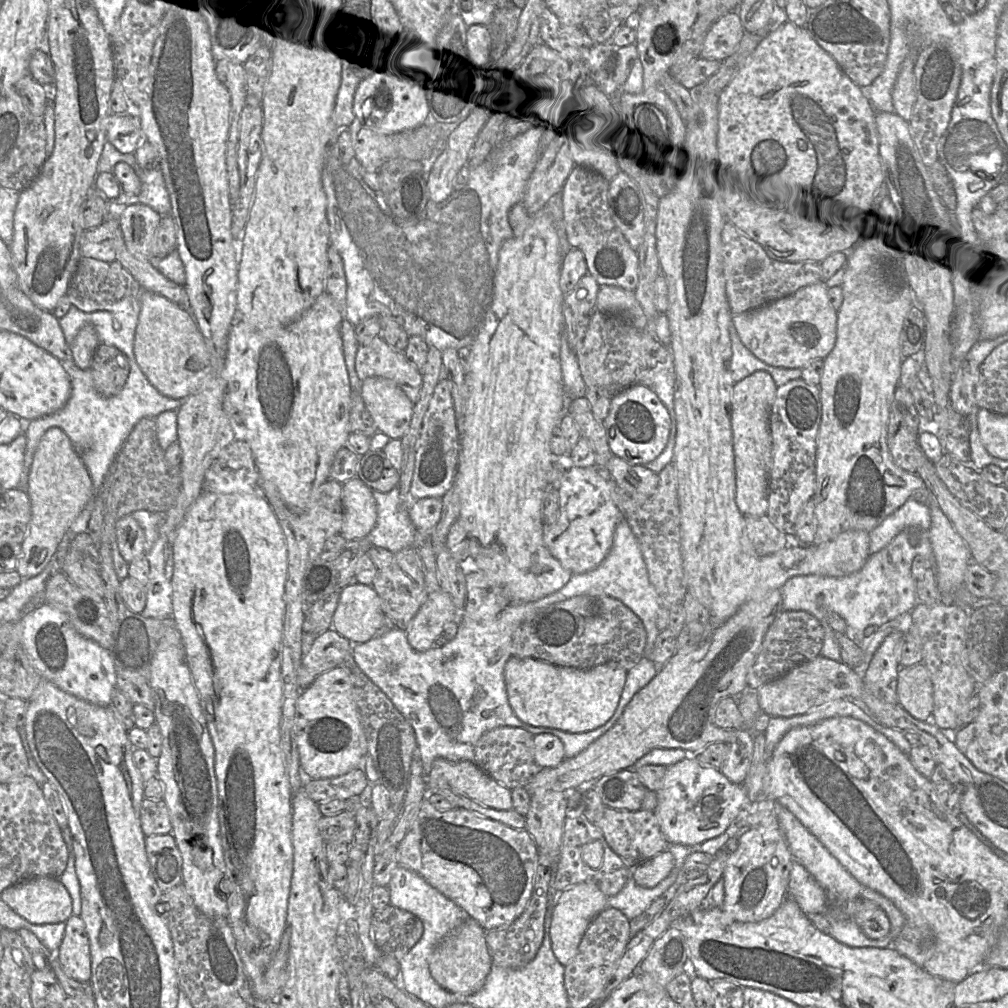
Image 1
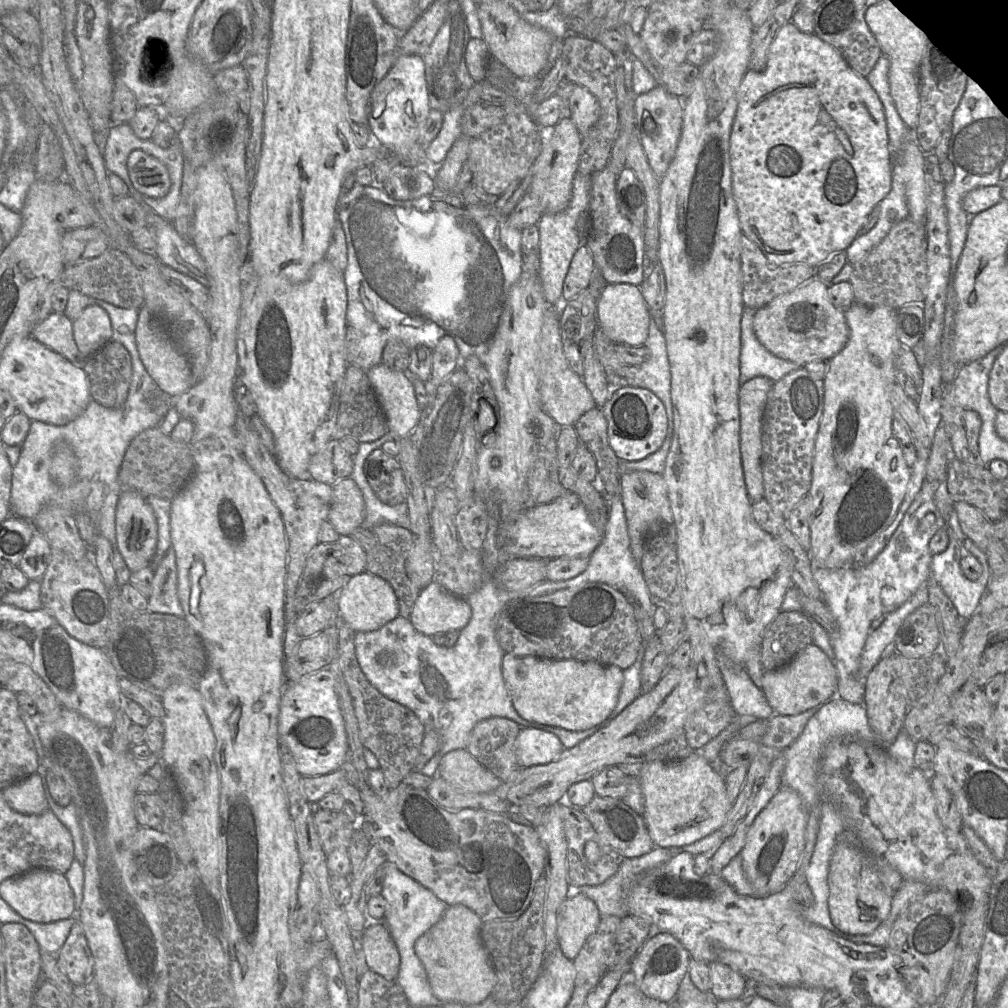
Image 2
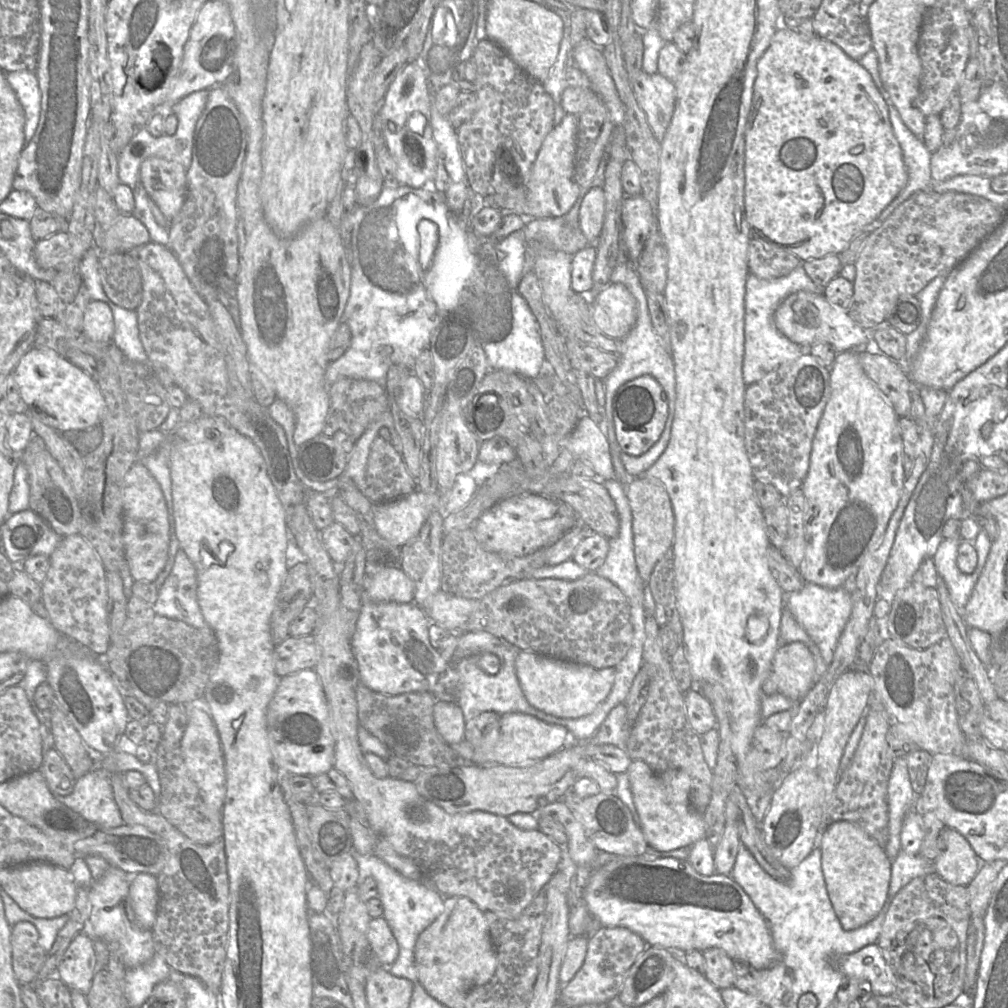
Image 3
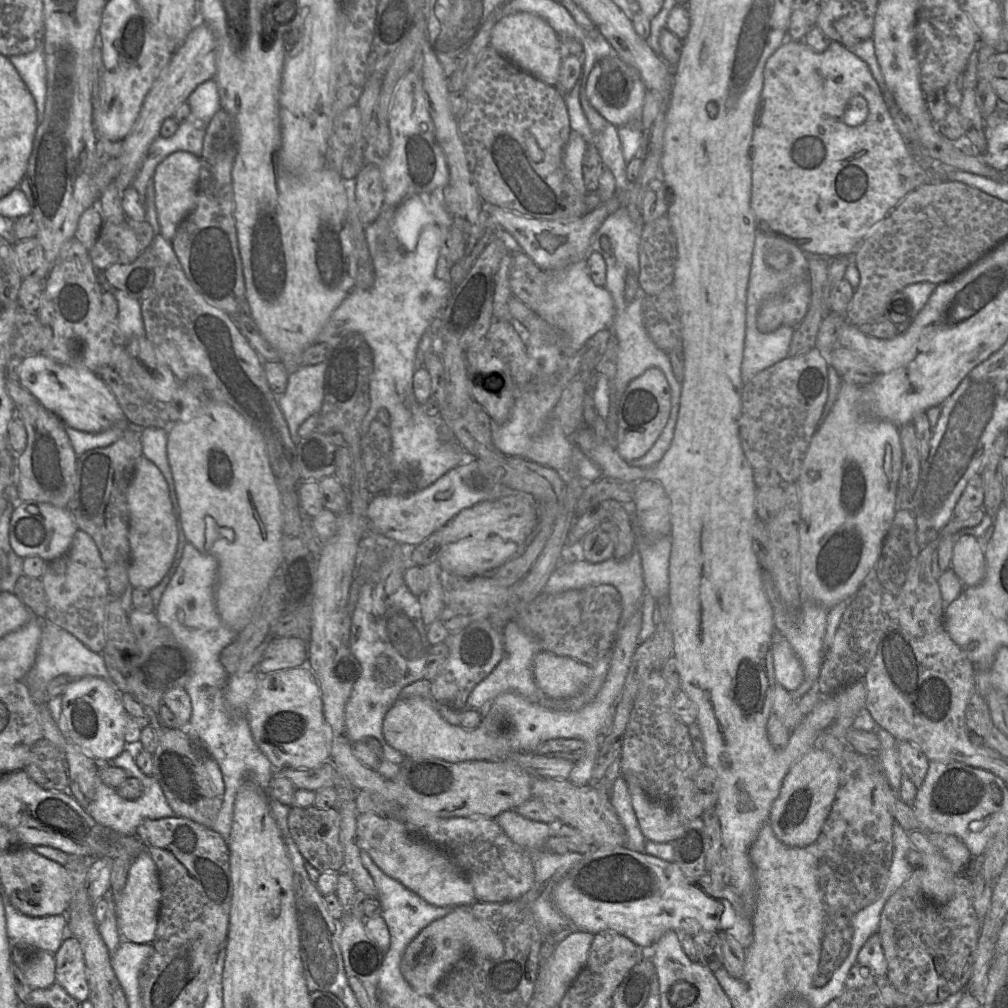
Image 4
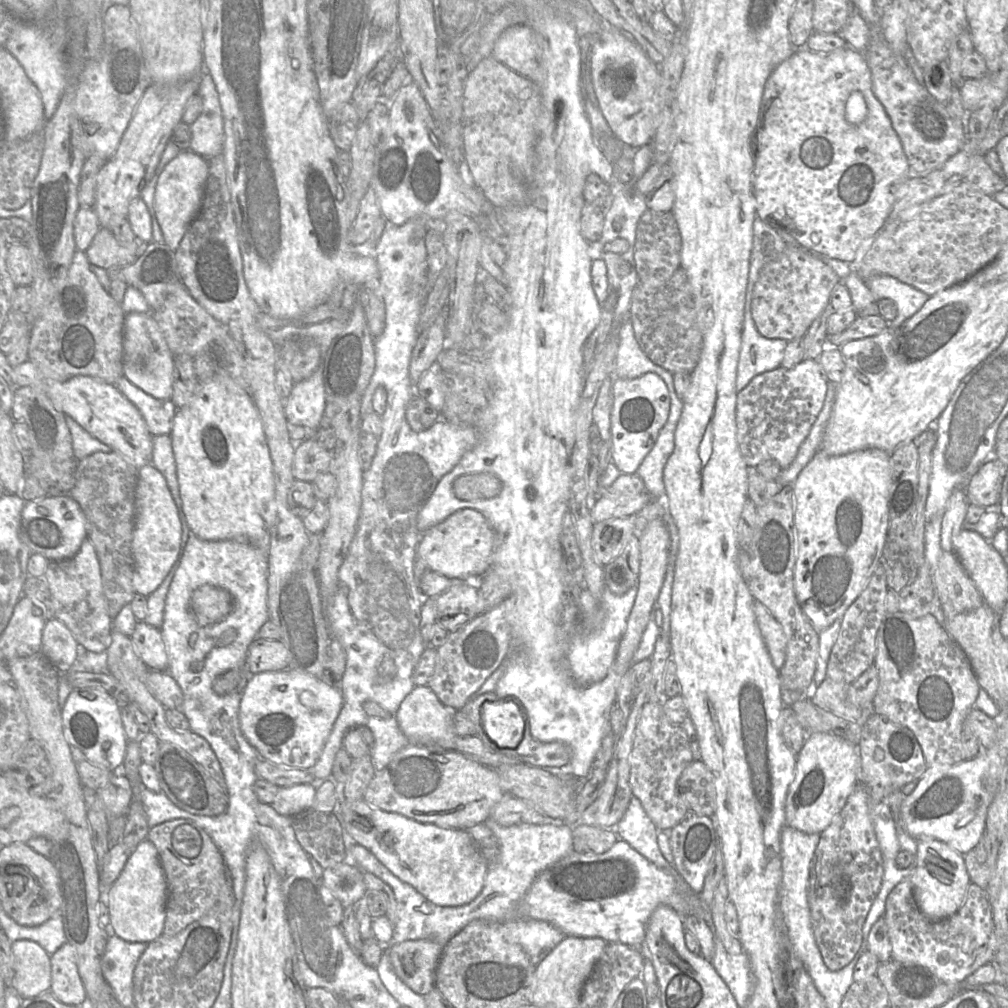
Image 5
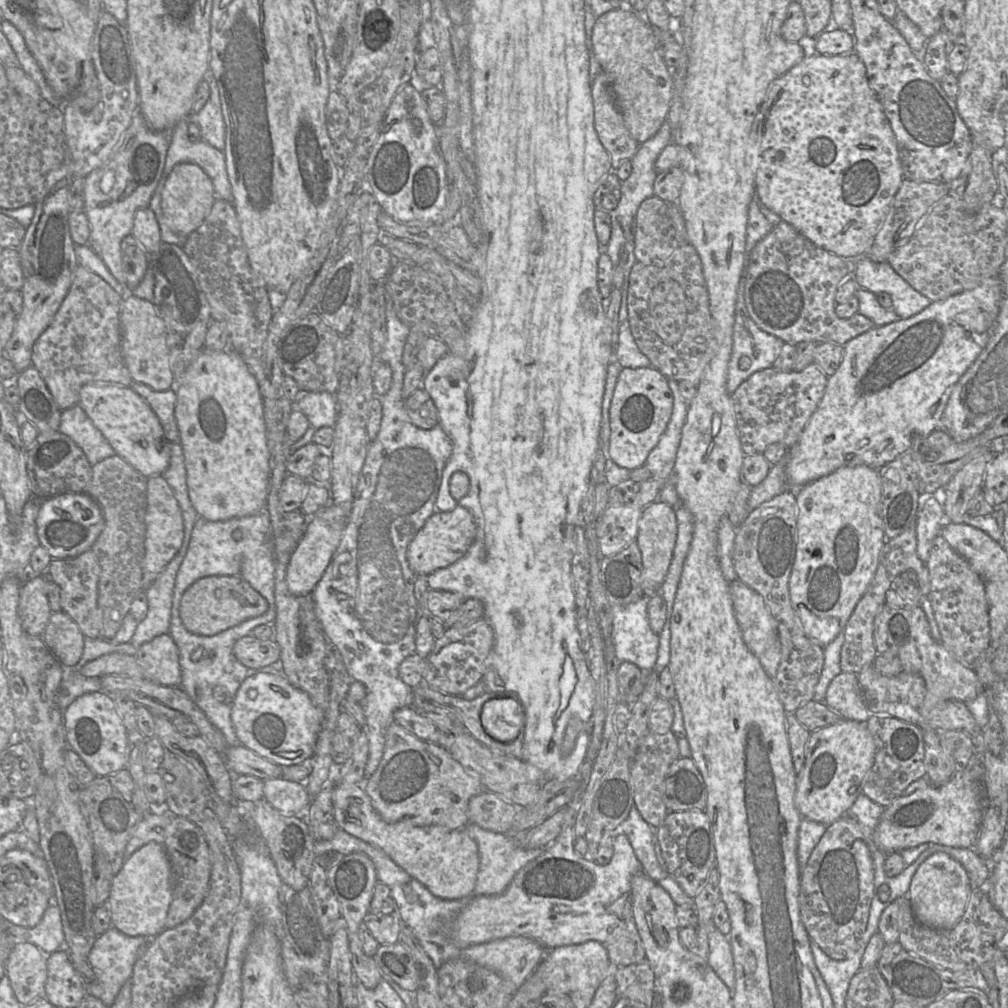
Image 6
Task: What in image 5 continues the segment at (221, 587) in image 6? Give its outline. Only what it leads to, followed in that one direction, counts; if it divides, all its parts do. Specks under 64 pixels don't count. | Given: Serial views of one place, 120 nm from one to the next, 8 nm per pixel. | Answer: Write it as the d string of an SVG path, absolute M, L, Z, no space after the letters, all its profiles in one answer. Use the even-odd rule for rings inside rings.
M202 585L192 594L190 600L191 612L197 623L206 627L221 621L234 608L231 594L213 585Z

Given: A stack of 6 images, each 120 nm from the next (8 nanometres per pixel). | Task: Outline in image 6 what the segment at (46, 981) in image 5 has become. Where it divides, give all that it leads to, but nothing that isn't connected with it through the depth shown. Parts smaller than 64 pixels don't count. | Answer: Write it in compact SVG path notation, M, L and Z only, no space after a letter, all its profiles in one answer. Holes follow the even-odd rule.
M17 942L10 951L6 976L22 1006L44 997L47 955L30 942Z

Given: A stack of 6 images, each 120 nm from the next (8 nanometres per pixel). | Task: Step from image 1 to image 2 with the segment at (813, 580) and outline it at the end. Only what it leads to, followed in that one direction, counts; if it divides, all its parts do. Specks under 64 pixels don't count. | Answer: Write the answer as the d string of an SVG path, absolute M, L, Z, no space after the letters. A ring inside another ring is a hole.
M924 480L886 547L871 563L858 569L828 569L812 564L813 578L839 624L838 632L829 635L803 609L800 602L802 592L797 587L791 585L784 595L781 611L805 613L812 626L813 644L834 662L838 676L837 696L839 698L854 704L862 704L864 683L863 678L858 677L858 668L872 621L882 615L888 615L903 605L923 584L927 583L931 576L932 555L929 543L938 527L935 524L936 516L941 516L934 502L938 487L938 482Z

